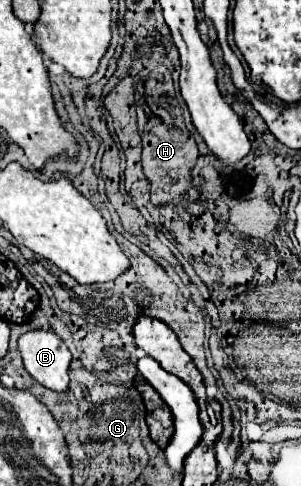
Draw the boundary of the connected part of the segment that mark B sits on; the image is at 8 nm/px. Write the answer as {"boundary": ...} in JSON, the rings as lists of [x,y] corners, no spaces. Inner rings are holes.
{"boundary":[[[29,331],[19,339],[25,369],[43,387],[53,391],[69,389],[71,353],[53,331]]]}

